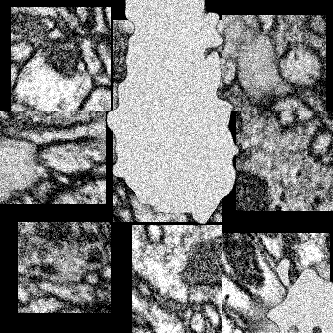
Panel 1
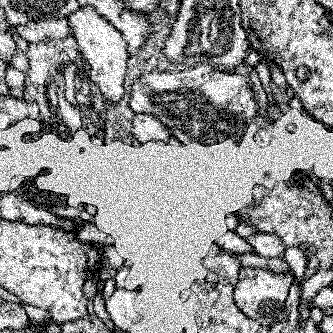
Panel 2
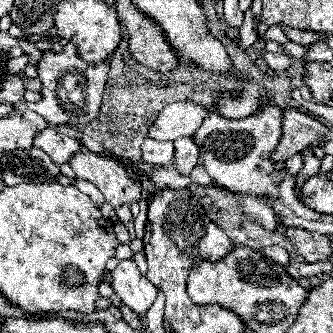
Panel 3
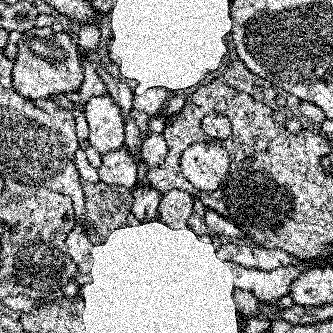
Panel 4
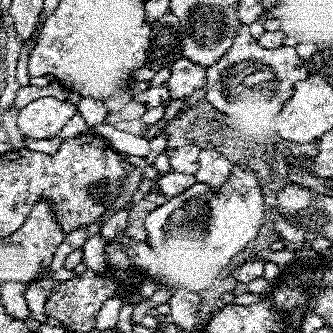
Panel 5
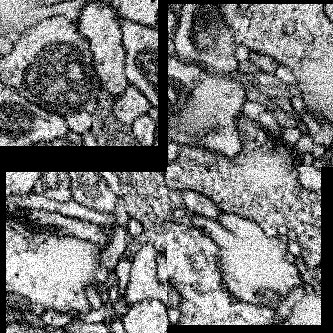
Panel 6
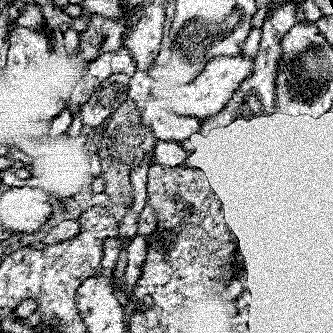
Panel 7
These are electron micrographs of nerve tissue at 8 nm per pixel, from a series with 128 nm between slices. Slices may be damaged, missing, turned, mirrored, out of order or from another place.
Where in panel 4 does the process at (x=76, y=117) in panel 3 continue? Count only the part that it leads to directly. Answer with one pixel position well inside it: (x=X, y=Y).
(x=49, y=63)

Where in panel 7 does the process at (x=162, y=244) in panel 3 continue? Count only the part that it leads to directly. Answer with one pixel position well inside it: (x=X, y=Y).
(x=53, y=274)

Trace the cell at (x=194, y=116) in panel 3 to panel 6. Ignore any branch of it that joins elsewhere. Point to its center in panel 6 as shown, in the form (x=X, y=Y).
(x=133, y=104)

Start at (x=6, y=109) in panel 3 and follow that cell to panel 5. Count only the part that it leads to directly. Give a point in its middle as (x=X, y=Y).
(x=249, y=8)

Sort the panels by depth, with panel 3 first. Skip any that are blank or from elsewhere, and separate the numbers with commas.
3, 5, 2, 6, 7, 1, 4

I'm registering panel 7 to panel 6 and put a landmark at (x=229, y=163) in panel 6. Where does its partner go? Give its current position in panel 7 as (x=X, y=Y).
(x=202, y=223)

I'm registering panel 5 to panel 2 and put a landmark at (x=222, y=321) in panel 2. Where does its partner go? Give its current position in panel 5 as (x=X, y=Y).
(x=13, y=206)

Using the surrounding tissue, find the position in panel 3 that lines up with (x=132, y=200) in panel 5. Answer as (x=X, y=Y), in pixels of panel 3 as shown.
(x=192, y=192)

